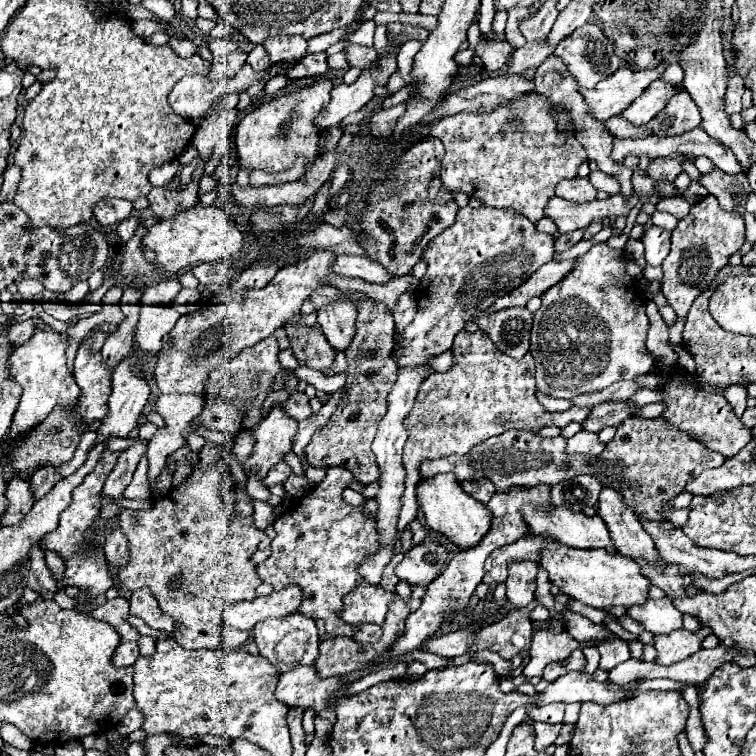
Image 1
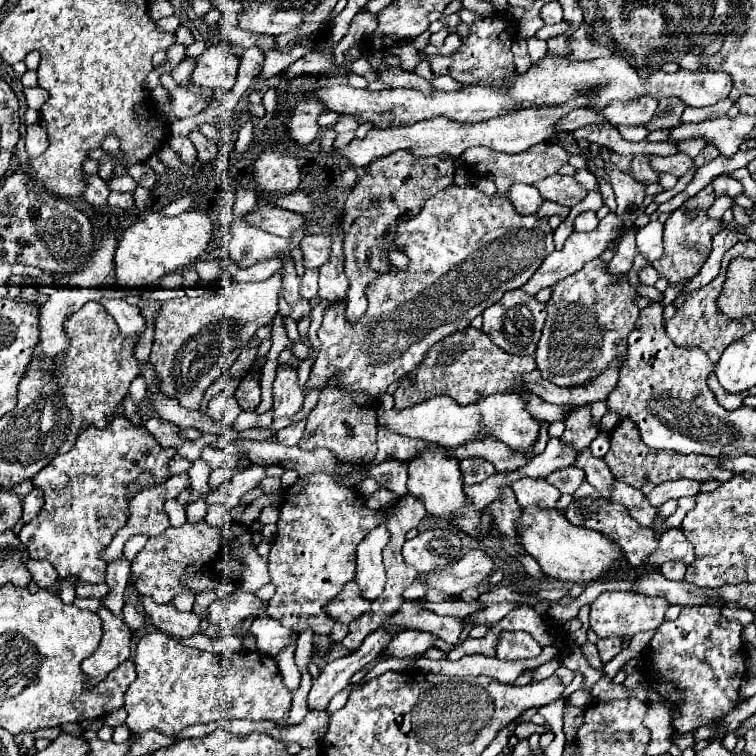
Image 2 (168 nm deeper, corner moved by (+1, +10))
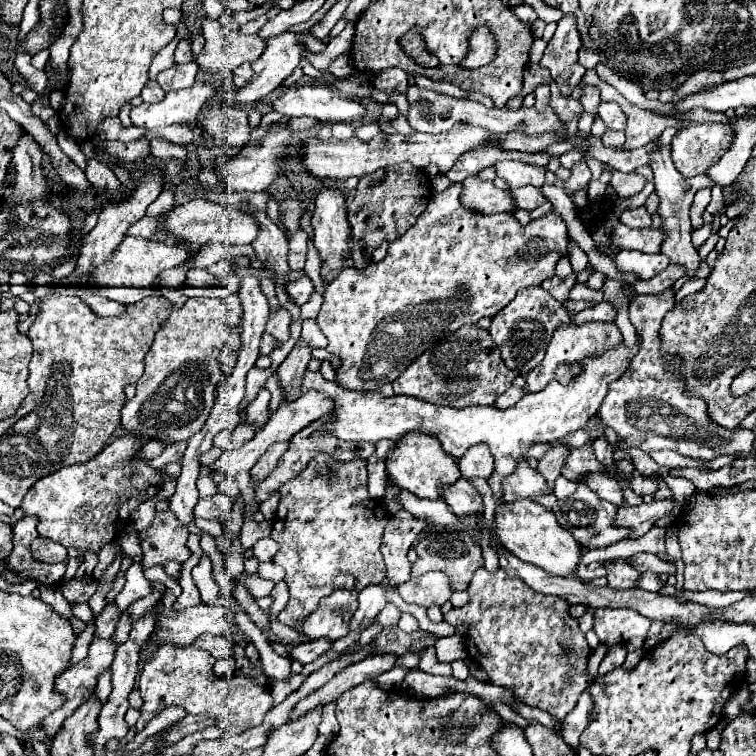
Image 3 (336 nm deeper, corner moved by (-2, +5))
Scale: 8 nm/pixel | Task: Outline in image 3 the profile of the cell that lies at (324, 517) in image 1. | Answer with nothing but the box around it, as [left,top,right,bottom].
[272,453,388,629]

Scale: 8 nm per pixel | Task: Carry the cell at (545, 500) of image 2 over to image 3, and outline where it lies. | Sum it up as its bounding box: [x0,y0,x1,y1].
[502,461,550,503]

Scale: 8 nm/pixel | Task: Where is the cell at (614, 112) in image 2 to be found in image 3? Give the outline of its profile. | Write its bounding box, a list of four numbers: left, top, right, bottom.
[598,103,626,131]

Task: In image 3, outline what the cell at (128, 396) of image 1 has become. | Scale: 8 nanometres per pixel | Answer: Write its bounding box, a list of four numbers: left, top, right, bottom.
[22,435,176,559]

